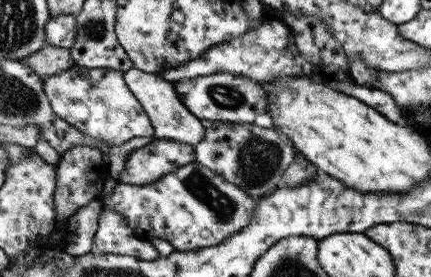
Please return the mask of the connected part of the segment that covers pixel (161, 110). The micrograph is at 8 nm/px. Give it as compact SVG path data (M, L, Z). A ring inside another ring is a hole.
M128 68L126 73L124 73L125 81L129 84L129 88L133 90L133 93L137 96L138 101L144 106L145 111L149 114L152 119L153 128L156 130L154 132L154 137L162 139L171 139L174 141L179 141L185 144L190 144L195 146L197 143L202 141L205 134L205 127L203 120L198 119L192 112L182 103L179 95L176 93L175 84L173 82L166 81L161 75L145 72L138 68Z

